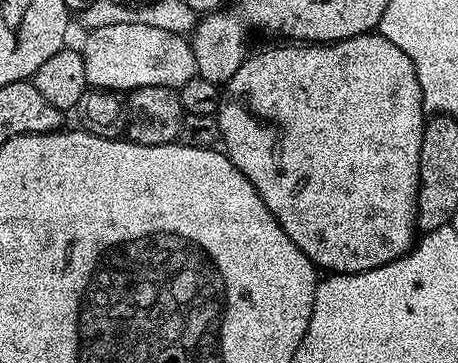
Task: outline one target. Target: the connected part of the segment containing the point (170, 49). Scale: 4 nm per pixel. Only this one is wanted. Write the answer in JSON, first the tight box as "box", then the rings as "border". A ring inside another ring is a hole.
{"box":[82,23,198,94],"border":[[[135,23],[93,28],[87,35],[82,51],[86,78],[93,88],[107,88],[117,94],[127,94],[146,86],[166,86],[178,90],[198,75],[191,43],[183,36],[170,34],[170,30]]]}

